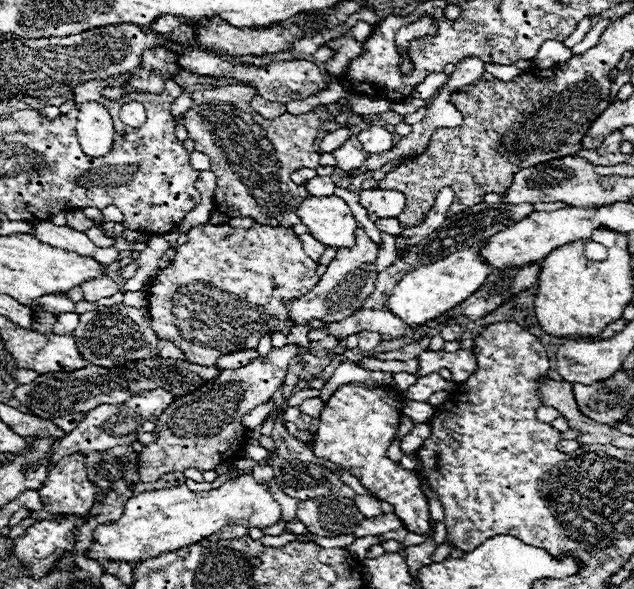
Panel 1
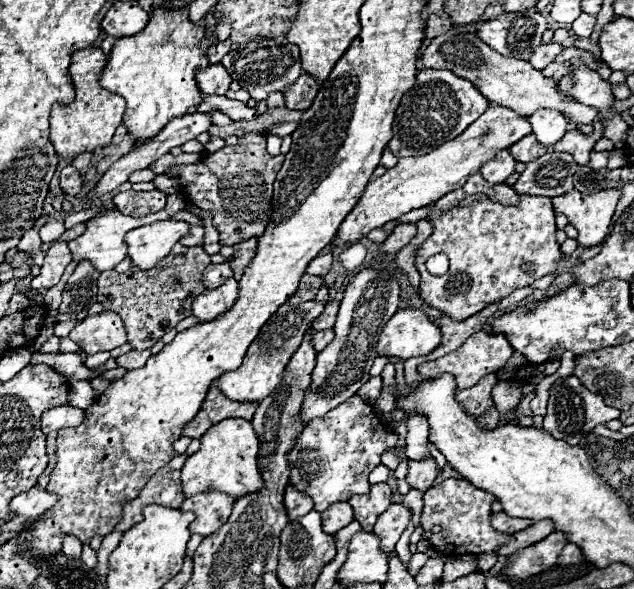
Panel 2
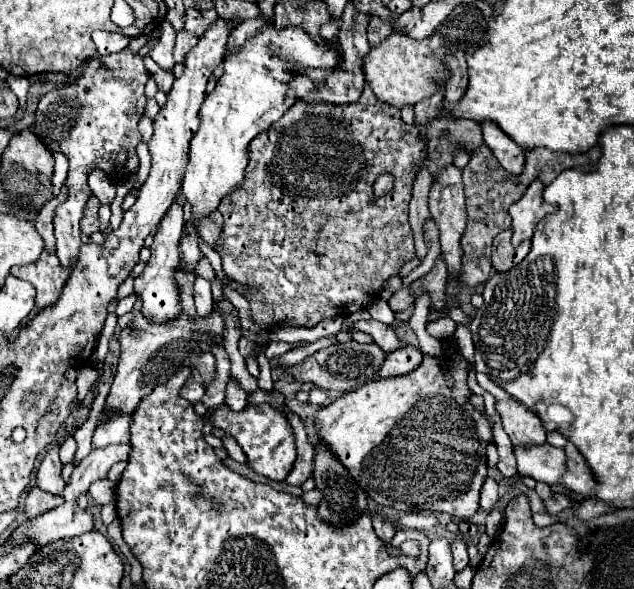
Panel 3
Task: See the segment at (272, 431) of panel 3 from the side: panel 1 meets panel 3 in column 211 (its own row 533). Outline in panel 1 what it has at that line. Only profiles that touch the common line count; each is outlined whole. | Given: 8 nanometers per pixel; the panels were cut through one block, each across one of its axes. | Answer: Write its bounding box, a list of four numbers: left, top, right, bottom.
[312,384,430,534]

